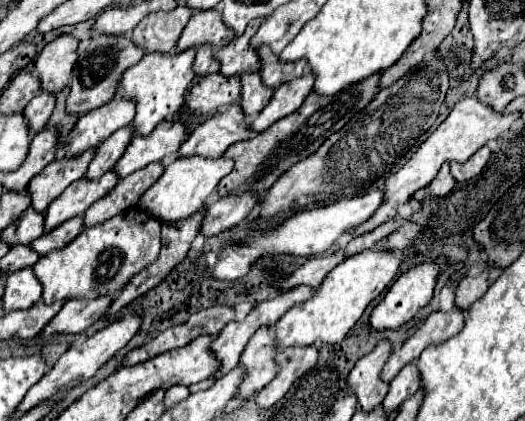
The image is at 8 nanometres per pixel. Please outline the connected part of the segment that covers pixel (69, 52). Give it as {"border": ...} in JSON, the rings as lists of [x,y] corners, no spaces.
{"border":[[[59,36],[55,42],[47,44],[37,60],[35,70],[39,74],[41,90],[57,94],[69,86],[73,66],[77,62],[77,40],[73,36]]]}

